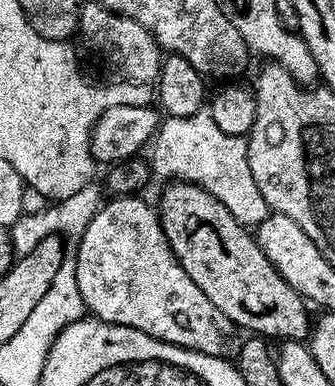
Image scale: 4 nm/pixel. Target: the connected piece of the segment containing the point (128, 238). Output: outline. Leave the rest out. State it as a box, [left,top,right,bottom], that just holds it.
[74,195,242,359]

